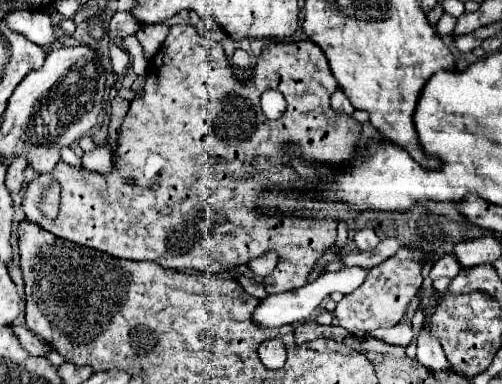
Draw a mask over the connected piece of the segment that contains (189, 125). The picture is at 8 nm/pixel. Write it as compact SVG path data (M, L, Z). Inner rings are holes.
M188 24L170 26L162 48L148 66L144 88L132 100L120 126L118 162L112 166L112 174L100 176L86 172L84 166L76 168L60 160L52 172L38 174L28 182L22 198L26 218L58 238L66 238L124 260L152 260L172 270L194 268L200 272L218 274L238 268L268 250L276 250L280 260L274 272L264 278L266 292L276 294L304 286L314 262L336 240L336 220L280 212L264 216L256 212L260 208L258 192L266 188L298 192L308 190L304 178L300 178L300 174L288 166L288 158L294 158L294 154L296 158L306 158L306 162L316 166L348 166L358 152L362 124L358 124L352 116L336 114L332 110L330 96L338 88L338 82L330 72L324 52L310 40L264 46L252 70L252 82L234 82L232 66L228 64L218 42L200 36L196 28ZM266 90L280 90L280 94L286 98L286 112L278 120L268 120L262 114L260 96ZM52 178L56 178L62 186L62 204L56 220L48 220L38 212L40 192L46 184L50 184ZM128 178L134 178L136 182L128 184Z

